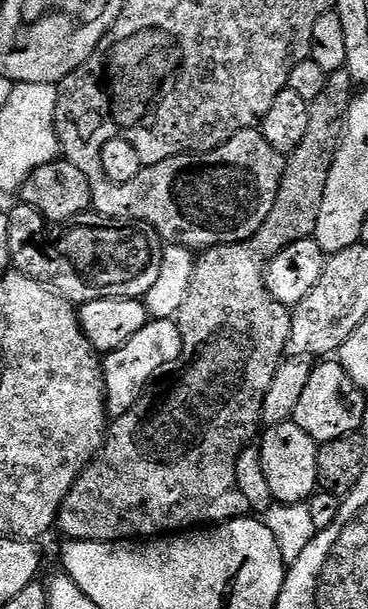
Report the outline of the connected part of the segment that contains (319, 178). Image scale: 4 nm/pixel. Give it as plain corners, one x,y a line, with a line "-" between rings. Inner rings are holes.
346,70
330,73
325,82
325,90
321,90
319,97
313,98
309,102
309,127
305,129
305,138
301,138
301,146
297,146
297,150
293,150
287,156
287,165
283,171
281,186
277,190
277,202
273,202
273,210
269,210
269,218
265,218
261,230
257,230
257,234
253,234
253,238
249,238
245,242
222,244
216,248
206,249
196,259
193,282
189,282
189,294
185,294
185,302
177,317
181,338
183,339
183,352
179,355
174,367
162,377
162,380
164,379
163,384
156,383
154,386
148,387
139,397
139,401
128,412
116,416
110,421
107,439
103,442
103,449
87,465
87,469
79,475
77,482
69,490
69,494
59,511
57,528
58,531
64,532
64,537
67,540
92,540
93,542
117,544
131,542
136,538
162,538
168,534
182,533
184,530
195,530
200,526
226,524
228,520
238,520
251,512
249,498
245,498
245,494
241,494
241,490
237,486
237,458
243,447
250,445
260,435
265,394
269,394
269,386
277,374
279,365
285,359
292,314
292,309
288,305
277,302
277,298
273,298
273,294
269,294
267,289
267,263
277,254
281,254
281,250
285,250
285,246
289,246
298,240
314,237
317,218
321,214
321,202
325,198
325,186
329,182
329,170
333,166
335,155
339,153
339,141
343,139
347,112
351,109
352,99
351,75

